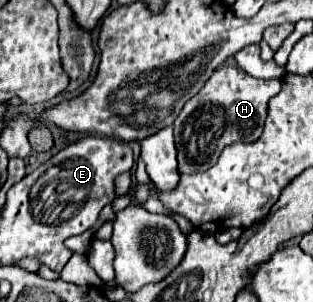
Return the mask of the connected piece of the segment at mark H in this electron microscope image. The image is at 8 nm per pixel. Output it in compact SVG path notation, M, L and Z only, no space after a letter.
M236 66L218 68L204 88L192 96L182 112L176 118L174 138L178 148L178 168L182 174L206 172L218 162L218 156L224 146L232 142L254 142L260 138L268 100L278 94L280 80L260 80L248 76Z

